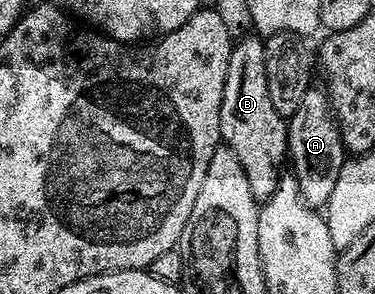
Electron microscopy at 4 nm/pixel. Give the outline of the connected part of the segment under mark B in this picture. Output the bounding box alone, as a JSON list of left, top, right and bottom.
[220,34,288,202]

